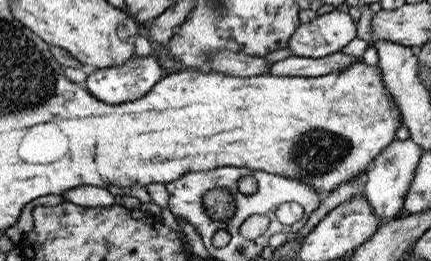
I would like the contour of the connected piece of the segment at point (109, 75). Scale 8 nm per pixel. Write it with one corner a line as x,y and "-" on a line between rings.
156,54
148,56
131,56
119,66
107,66
103,69
89,70
83,85
95,98
107,104
119,104
135,101
149,93
149,90
162,78
163,68

